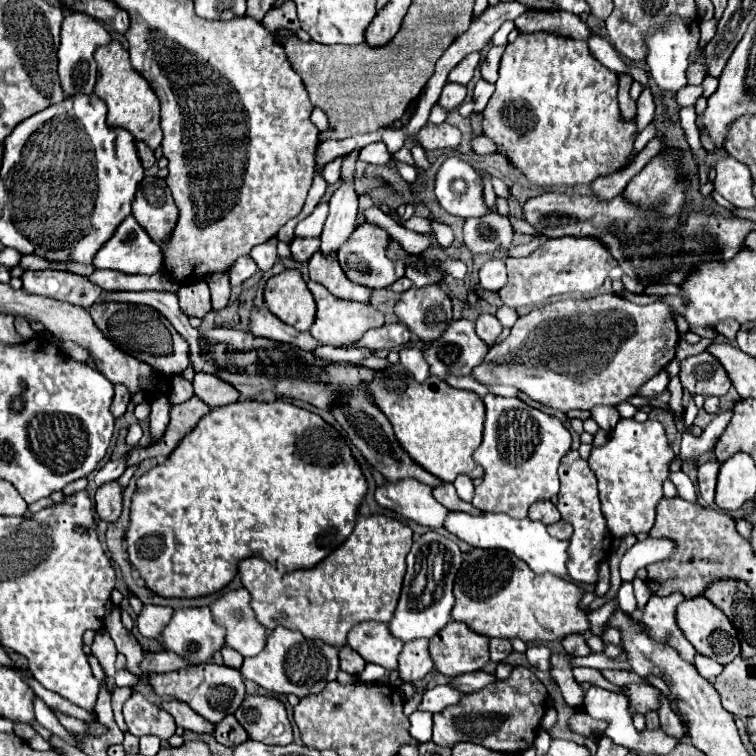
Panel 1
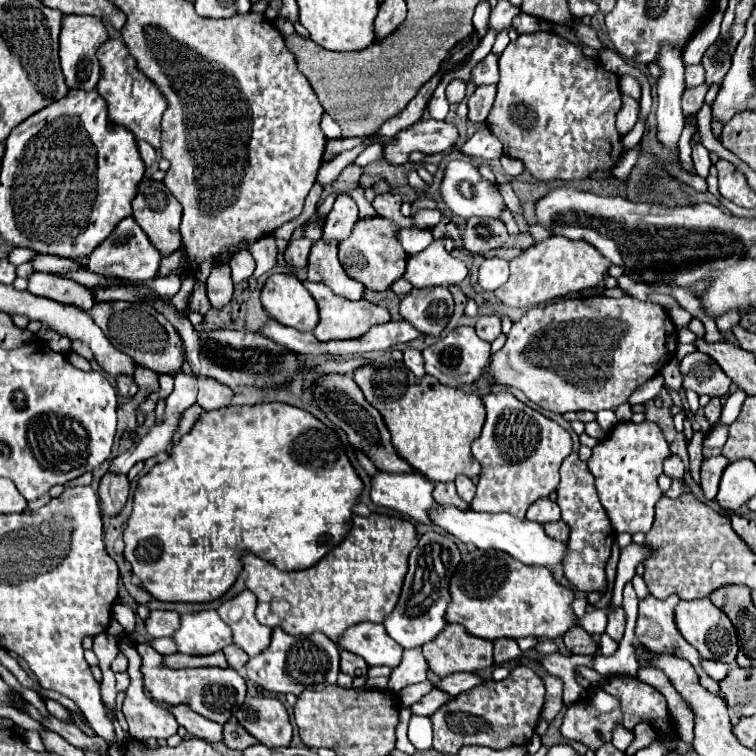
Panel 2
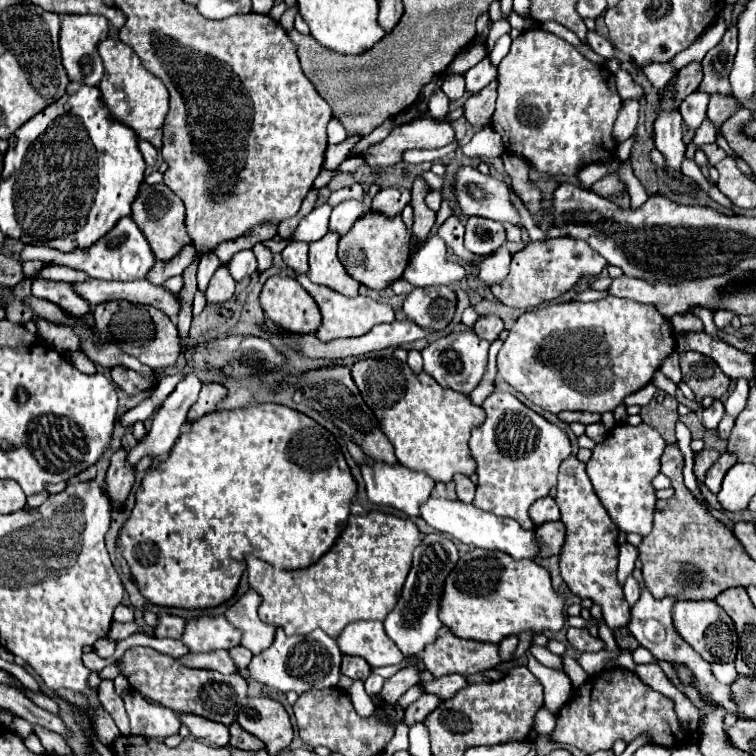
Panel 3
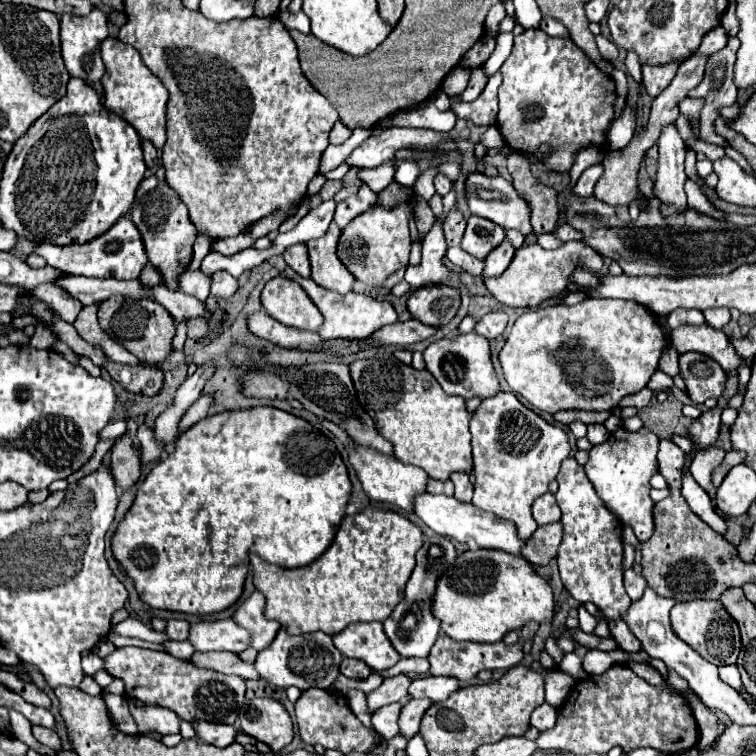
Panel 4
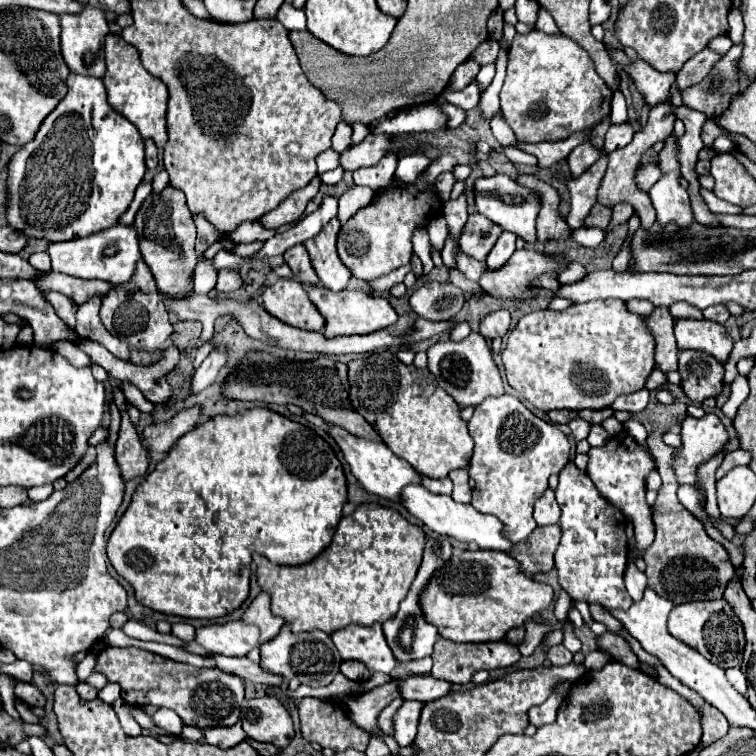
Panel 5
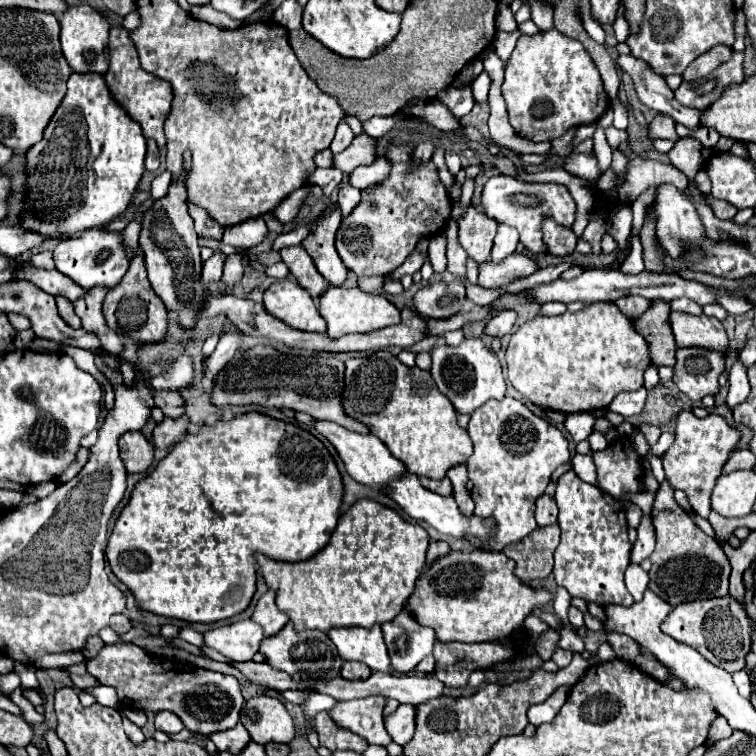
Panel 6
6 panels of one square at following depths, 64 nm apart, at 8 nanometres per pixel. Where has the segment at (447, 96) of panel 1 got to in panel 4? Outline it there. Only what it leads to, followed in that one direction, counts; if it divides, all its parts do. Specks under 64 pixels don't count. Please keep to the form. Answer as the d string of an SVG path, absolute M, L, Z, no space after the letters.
M456 66L444 80L442 84L442 90L454 98L454 96L460 96L460 92L464 92L466 84L470 80L470 68L464 68L464 66Z

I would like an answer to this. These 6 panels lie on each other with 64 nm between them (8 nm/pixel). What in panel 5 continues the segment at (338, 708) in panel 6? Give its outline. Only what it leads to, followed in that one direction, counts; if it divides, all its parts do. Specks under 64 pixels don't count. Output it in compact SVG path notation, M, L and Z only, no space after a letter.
M394 680L392 684L384 684L380 688L374 688L372 692L364 694L364 696L358 696L358 698L346 698L342 702L342 708L346 712L346 716L364 732L368 734L376 734L380 736L392 754L398 754L398 746L396 746L396 740L392 736L386 736L382 734L382 730L378 728L376 724L376 718L378 714L382 712L384 706L388 706L394 698L398 698L398 692L396 692L396 684L398 680Z

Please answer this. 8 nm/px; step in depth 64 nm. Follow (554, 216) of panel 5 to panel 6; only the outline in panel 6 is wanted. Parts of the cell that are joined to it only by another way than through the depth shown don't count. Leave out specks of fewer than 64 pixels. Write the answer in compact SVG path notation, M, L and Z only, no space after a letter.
M546 218L542 224L544 230L544 242L548 244L550 252L556 256L568 256L576 250L576 234L564 226L558 226L552 218Z

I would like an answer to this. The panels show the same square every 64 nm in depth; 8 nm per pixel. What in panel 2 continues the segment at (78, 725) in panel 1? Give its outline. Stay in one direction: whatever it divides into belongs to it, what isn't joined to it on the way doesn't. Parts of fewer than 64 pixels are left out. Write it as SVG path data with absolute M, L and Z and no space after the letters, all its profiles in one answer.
M44 700L44 704L46 704L46 710L48 710L52 716L56 716L58 720L70 722L70 712L68 712L62 704L58 704L58 702L54 702L54 700Z

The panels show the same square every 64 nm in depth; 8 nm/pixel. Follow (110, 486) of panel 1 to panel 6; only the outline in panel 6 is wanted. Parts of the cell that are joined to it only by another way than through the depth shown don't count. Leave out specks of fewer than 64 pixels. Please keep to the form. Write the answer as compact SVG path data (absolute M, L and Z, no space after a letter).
M126 432L120 440L120 456L128 474L146 472L154 462L154 444L142 432Z

